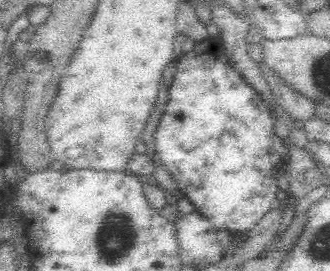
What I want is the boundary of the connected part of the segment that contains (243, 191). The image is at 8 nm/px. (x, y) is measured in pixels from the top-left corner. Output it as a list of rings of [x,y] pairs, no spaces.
[[[212,36],[189,52],[178,53],[171,85],[168,107],[162,119],[158,119],[153,135],[156,155],[172,174],[174,187],[179,186],[184,191],[196,211],[216,230],[246,238],[272,209],[276,193],[281,189],[280,180],[290,173],[292,144],[277,134],[262,94],[228,63],[222,39]]]

